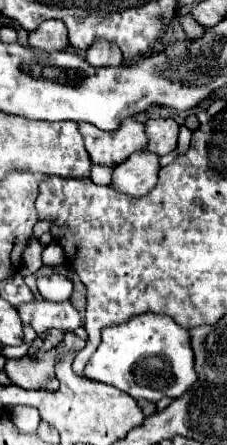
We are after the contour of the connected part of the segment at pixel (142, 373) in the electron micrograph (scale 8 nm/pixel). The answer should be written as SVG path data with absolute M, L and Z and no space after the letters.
M145 312L145 314L135 316L135 318L129 318L127 322L107 326L107 328L103 328L103 332L101 332L101 346L99 346L99 352L103 352L103 350L109 350L109 360L103 360L103 354L101 354L101 360L89 360L83 374L85 374L87 378L95 380L95 382L111 384L111 386L115 386L115 388L127 392L127 394L133 396L133 398L145 398L145 400L151 400L151 402L159 402L161 398L171 398L171 400L175 400L175 398L183 396L187 390L191 390L191 386L197 382L197 378L195 378L195 356L193 356L193 350L191 350L191 336L189 336L189 330L183 328L183 326L179 326L173 318L167 318L167 316L161 316L161 314L155 314L155 312Z

